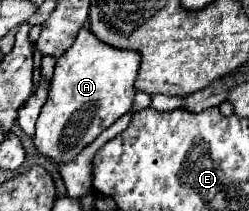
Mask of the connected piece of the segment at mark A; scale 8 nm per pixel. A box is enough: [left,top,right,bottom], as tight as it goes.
[37,27,139,163]

